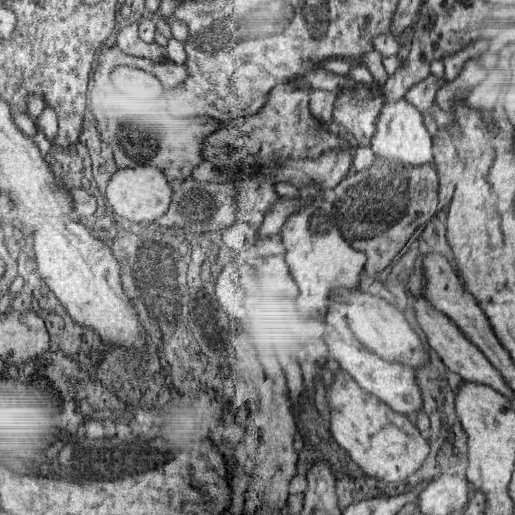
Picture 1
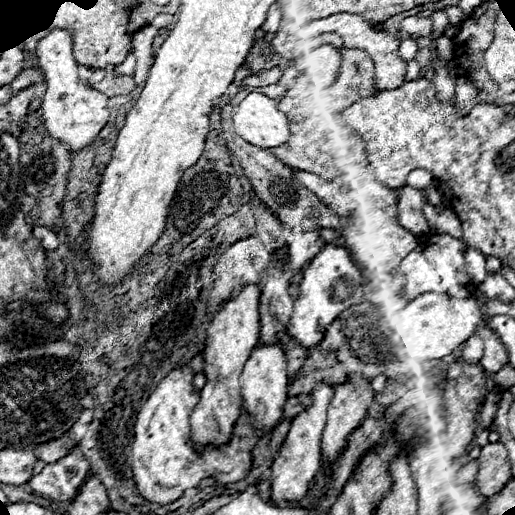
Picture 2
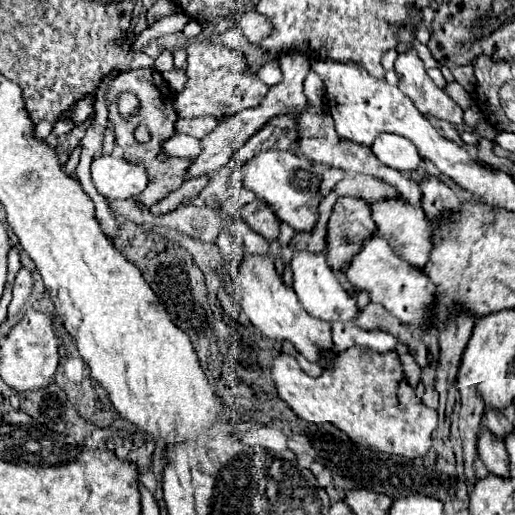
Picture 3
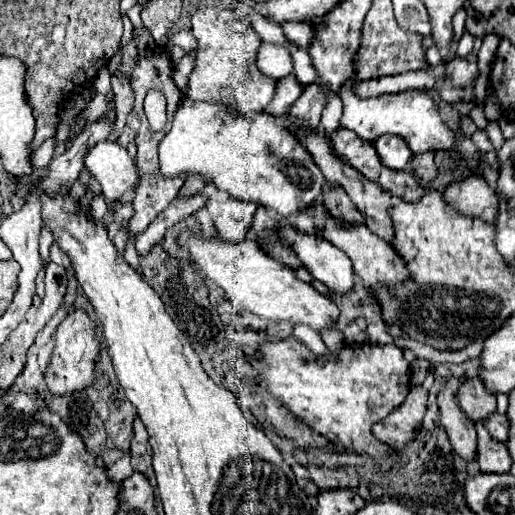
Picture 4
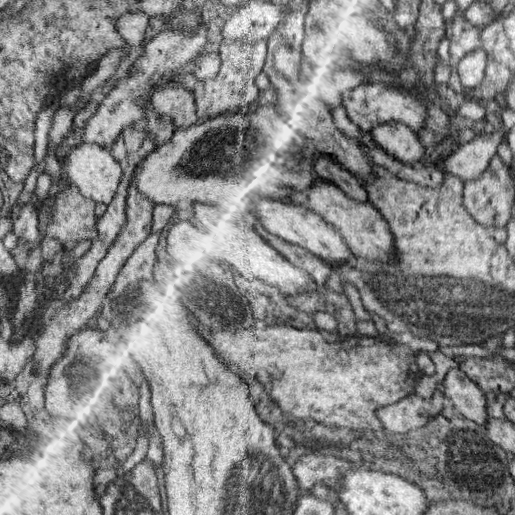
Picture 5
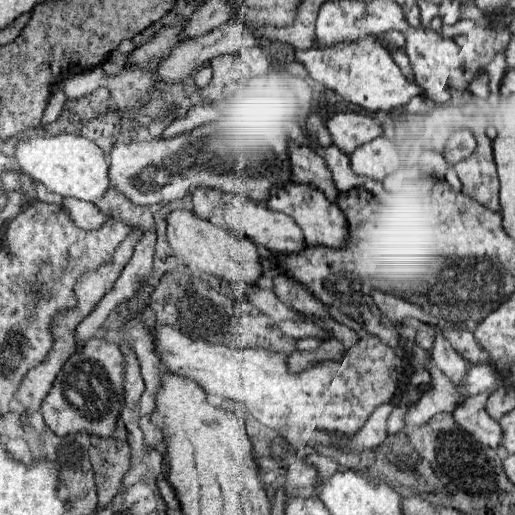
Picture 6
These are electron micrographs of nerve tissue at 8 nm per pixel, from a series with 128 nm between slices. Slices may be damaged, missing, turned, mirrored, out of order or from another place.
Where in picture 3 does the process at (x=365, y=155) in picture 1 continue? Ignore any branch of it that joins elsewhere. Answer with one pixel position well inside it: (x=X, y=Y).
(x=329, y=180)

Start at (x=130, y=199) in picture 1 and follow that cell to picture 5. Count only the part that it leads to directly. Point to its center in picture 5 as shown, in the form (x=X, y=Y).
(x=95, y=173)

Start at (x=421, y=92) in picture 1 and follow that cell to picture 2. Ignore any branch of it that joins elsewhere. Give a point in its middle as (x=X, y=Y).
(x=474, y=348)

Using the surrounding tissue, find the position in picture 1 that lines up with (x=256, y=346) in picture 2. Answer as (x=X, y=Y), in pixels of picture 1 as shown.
(x=311, y=301)

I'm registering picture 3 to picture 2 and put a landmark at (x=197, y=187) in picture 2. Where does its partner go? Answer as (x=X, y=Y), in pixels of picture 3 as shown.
(x=154, y=278)

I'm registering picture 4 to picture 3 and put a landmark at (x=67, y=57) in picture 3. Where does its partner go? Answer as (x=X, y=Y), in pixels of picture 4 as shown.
(x=86, y=37)

